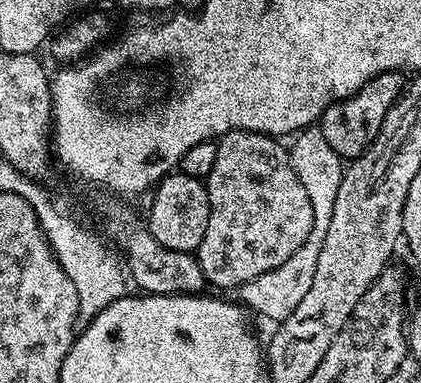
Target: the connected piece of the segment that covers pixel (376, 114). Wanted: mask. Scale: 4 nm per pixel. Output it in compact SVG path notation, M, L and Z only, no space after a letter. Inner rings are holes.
M391 70L382 76L374 76L374 80L370 80L361 90L354 92L354 96L330 104L330 108L326 108L318 119L322 136L326 136L330 148L334 148L334 152L338 152L345 160L360 157L364 149L378 136L382 120L386 120L386 112L400 99L405 85L405 75Z

